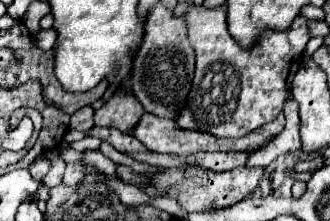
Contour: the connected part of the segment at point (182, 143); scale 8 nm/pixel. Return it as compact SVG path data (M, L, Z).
M143 114L141 116L141 124L137 124L137 132L133 132L133 136L143 142L151 152L173 152L173 154L191 154L191 152L199 152L199 150L207 150L207 152L235 152L235 150L245 150L245 148L253 148L253 144L261 144L261 140L265 140L265 136L275 136L283 130L285 126L285 116L279 114L273 122L257 128L257 132L249 132L249 136L241 136L237 140L229 140L229 138L217 138L213 134L207 132L193 132L193 130L177 130L173 120L167 118L159 118L153 114Z

